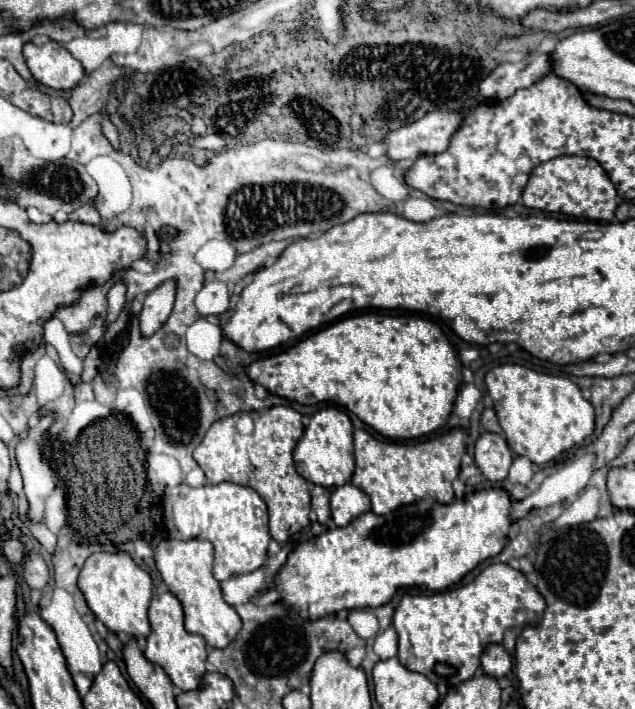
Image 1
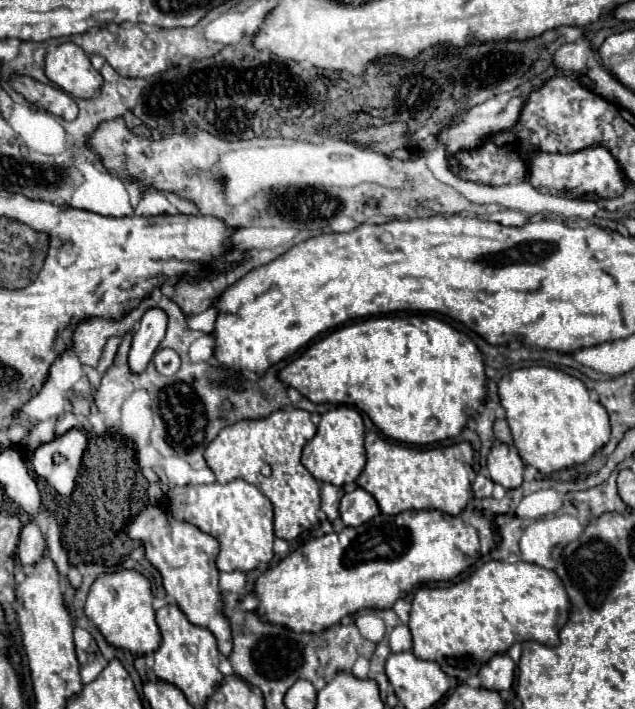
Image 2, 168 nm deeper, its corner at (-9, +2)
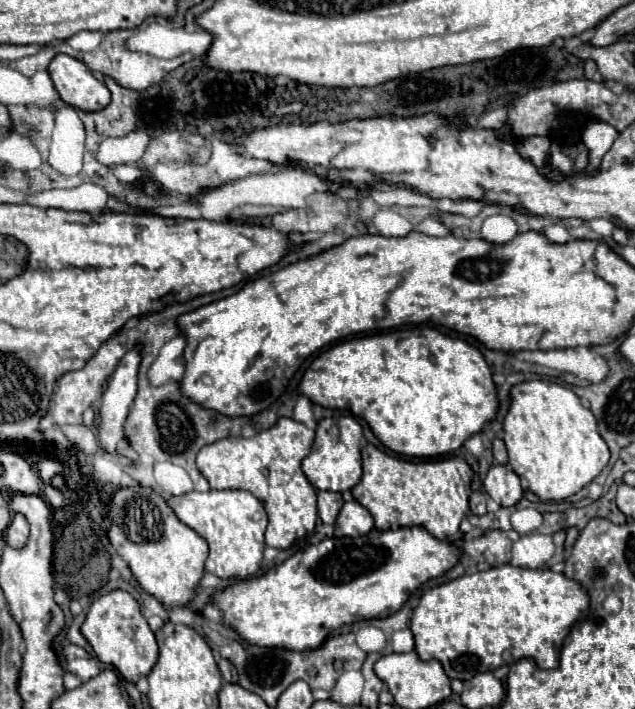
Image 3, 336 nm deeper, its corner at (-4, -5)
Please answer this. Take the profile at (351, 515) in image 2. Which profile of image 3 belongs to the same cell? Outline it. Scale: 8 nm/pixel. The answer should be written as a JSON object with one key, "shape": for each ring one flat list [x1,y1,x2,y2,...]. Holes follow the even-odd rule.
{"shape":[[349,501,343,505,337,521,335,521,335,537,359,537,373,529,371,513,359,505,357,501]]}

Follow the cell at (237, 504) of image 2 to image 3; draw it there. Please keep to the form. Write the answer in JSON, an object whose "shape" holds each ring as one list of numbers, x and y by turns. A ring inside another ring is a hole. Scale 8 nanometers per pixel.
{"shape":[[189,491,179,497,171,497,169,507,175,515,193,531,197,531,209,543,209,557,205,569,219,579,247,579,257,573,263,559,263,533,267,527,267,513,261,501,249,491]]}

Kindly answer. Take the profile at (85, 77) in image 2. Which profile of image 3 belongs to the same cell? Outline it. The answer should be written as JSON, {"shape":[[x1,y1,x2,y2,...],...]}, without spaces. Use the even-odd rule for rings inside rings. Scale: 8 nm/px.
{"shape":[[57,55,51,61,51,65,49,65,49,75,51,75,51,79,55,83,55,89,59,91,61,99,65,103,81,109,81,111,101,111,111,101,111,93,105,87,105,83,101,83,99,79,95,79,93,73,91,73,91,69,83,61,79,61,79,59,73,59,69,55]]}

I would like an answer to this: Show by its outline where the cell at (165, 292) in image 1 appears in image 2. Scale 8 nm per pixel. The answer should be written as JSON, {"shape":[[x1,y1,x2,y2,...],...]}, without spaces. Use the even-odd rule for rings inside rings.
{"shape":[[154,306,146,310,146,314,140,320,140,326,134,334,132,340,132,350,128,356,128,364,132,372,142,372,146,364,152,360,154,352,158,350,164,334,166,334,166,324,168,324,168,314]]}

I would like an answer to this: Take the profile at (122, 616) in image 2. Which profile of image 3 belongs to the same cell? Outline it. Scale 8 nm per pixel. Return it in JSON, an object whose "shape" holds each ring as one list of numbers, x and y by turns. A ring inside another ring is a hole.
{"shape":[[115,589,95,599,81,627,81,633,91,643,99,661,113,665,129,683,137,683,139,677,149,675,153,665,157,663,159,649,157,649,155,635,149,629,147,619,141,615,139,603,127,591]]}

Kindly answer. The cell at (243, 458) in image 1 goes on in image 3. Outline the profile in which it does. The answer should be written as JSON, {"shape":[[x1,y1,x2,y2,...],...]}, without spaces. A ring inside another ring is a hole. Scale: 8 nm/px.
{"shape":[[283,417,271,429,249,439,225,437,205,445,197,453,197,469,209,481,211,489,245,489,253,493,269,515,265,543,275,549,287,549,297,539,313,532,317,521,317,491,301,471,301,461,313,447,313,437,315,431,295,419]]}

